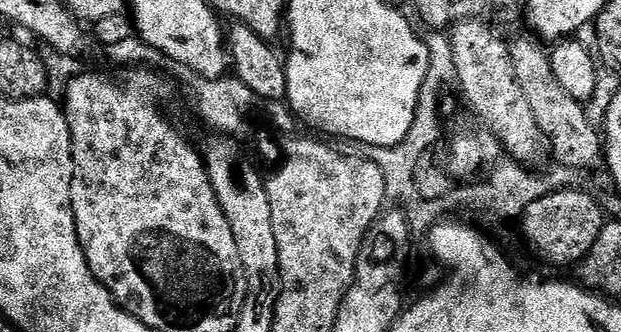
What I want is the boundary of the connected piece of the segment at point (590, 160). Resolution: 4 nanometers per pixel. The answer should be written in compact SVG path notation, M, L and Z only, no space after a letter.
M530 33L525 34L519 39L509 40L512 65L516 69L516 81L520 81L528 106L536 116L536 125L540 125L546 135L553 158L558 158L574 171L601 168L604 163L604 139L599 128L598 131L594 128L589 113L582 108L585 107L583 100L572 97L572 93L567 93L564 85L560 85L556 72L552 70L550 51L542 48L545 47L543 40Z

